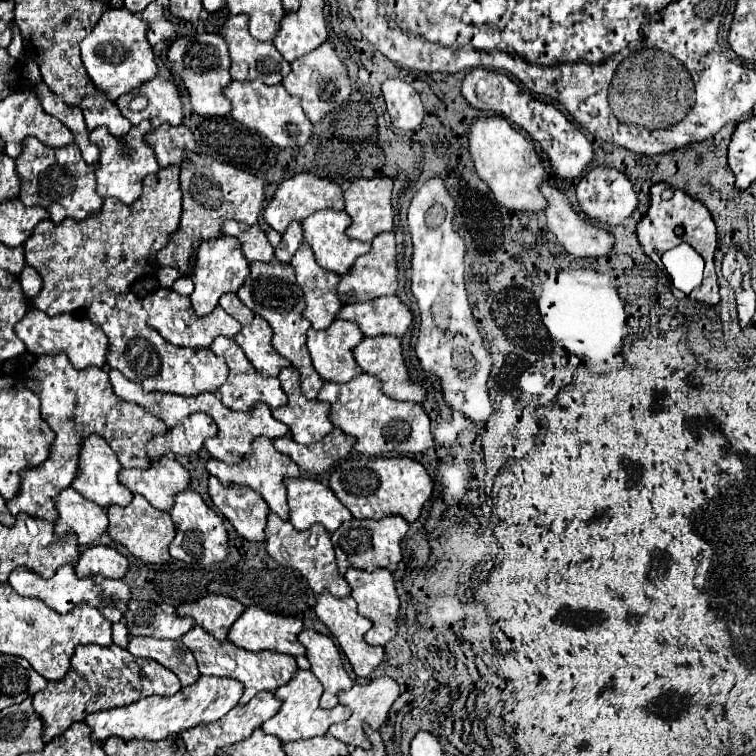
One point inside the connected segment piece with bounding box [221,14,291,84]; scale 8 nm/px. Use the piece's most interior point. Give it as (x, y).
(251, 59)

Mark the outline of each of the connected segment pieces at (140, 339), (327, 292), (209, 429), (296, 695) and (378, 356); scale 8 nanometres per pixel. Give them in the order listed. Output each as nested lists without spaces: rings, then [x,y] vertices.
[[[125,294],[117,298],[115,306],[101,300],[93,300],[89,306],[89,318],[105,332],[109,340],[107,364],[123,372],[129,380],[143,386],[143,390],[173,392],[181,396],[197,396],[201,392],[217,392],[225,382],[227,364],[211,348],[179,348],[169,344],[159,336],[155,328],[147,326],[145,310],[135,294]]]
[[[305,242],[295,252],[291,266],[295,268],[297,284],[301,286],[305,298],[303,318],[307,318],[315,330],[327,328],[341,308],[341,300],[337,296],[339,274],[323,270]]]
[[[195,412],[183,418],[177,426],[169,428],[163,438],[169,452],[189,456],[189,454],[197,454],[203,448],[203,442],[207,438],[213,438],[215,434],[217,434],[215,420],[209,418],[207,414]]]
[[[297,670],[293,674],[293,678],[279,686],[275,690],[275,696],[283,700],[283,706],[281,710],[269,718],[261,728],[265,734],[271,734],[271,736],[277,736],[281,742],[291,742],[291,740],[303,740],[303,738],[315,738],[315,736],[323,736],[327,734],[327,728],[335,722],[345,722],[351,712],[349,708],[337,704],[335,708],[331,710],[321,710],[319,708],[319,698],[323,694],[323,686],[321,682],[317,680],[317,676],[311,672],[311,670]]]
[[[373,336],[373,338],[363,338],[361,344],[357,344],[353,350],[357,366],[375,376],[381,382],[381,392],[393,400],[409,400],[409,402],[421,402],[425,396],[425,390],[419,384],[413,384],[407,376],[407,368],[401,356],[401,340],[393,336]]]

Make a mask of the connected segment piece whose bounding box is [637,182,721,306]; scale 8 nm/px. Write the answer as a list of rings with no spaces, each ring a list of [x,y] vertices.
[[[663,182],[655,184],[651,188],[651,206],[649,206],[647,218],[641,218],[639,224],[637,224],[637,236],[639,236],[639,242],[641,242],[643,250],[645,250],[645,254],[653,262],[657,262],[657,254],[661,254],[665,250],[671,250],[671,248],[675,248],[681,242],[687,242],[689,246],[693,246],[705,260],[703,284],[695,292],[691,292],[689,296],[685,296],[683,292],[675,292],[675,296],[679,300],[683,300],[683,298],[697,300],[697,302],[703,302],[707,306],[719,304],[719,300],[721,300],[719,282],[717,282],[715,264],[713,264],[713,254],[717,250],[717,230],[715,230],[715,222],[713,222],[709,210],[699,200],[689,198],[681,190],[673,190],[667,184],[663,184]]]

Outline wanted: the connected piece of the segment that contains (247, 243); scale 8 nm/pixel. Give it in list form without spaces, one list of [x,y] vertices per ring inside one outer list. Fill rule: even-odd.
[[[225,220],[225,224],[221,226],[221,232],[223,232],[223,236],[235,236],[243,244],[245,258],[249,262],[273,260],[273,246],[269,244],[269,240],[259,224],[247,226],[237,220]]]

